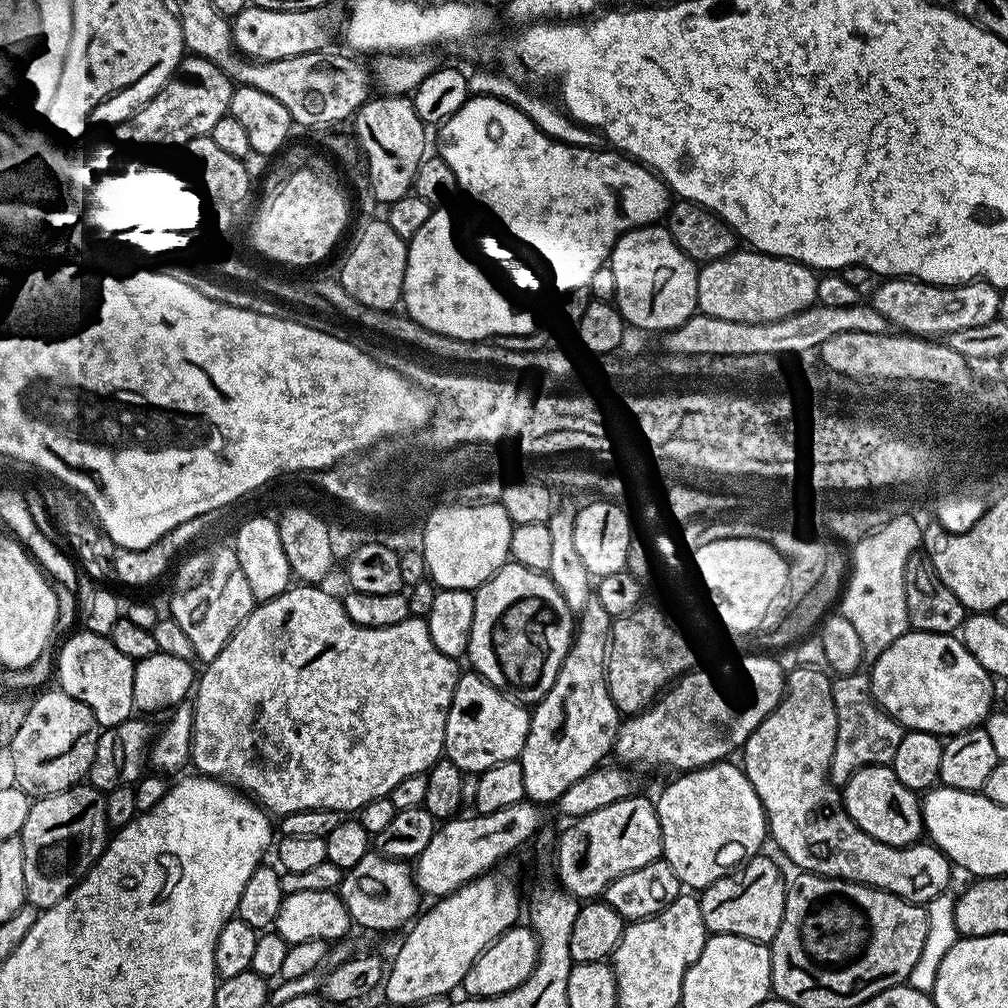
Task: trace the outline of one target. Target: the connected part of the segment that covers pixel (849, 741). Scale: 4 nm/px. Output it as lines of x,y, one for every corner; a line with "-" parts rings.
837,675
832,682
832,693
834,710
838,714
838,734
828,767
828,779
833,785
843,786
860,768
875,764
891,765
894,750
898,750
898,742
902,742
905,729
876,703
867,675

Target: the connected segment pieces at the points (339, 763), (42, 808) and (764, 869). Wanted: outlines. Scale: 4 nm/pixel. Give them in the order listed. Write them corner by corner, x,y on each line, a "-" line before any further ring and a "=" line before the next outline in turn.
300,582
289,586
278,598
257,603
252,613
242,622
242,626
230,638
230,642
226,642
222,654
207,661
205,668
208,669
199,673
194,699
191,701
194,714
191,767
196,767
193,769
199,775
227,781
276,818
294,814
298,810
315,808
329,808
341,814
352,814
365,808
370,802
391,797
394,786
398,786
402,778
410,778
410,774
419,772
427,773
428,769
441,759
444,751
446,714
454,698
454,686
462,675
461,669
456,669
457,661
442,654
442,650
434,646
427,619
409,618
398,622
398,626
382,628
358,626
350,622
343,599
336,597
335,600
322,589
324,588
314,584
=
81,782
58,794
32,800
32,809
30,814
26,814
26,826
22,826
19,837
22,842
22,855
26,857
26,901
33,904
37,910
57,904
104,853
104,846
110,839
110,825
106,818
104,798
105,793
100,789
90,783
=
757,854
747,861
743,866
731,871
728,875
718,878
708,888
703,889
699,893
698,899
700,901
700,909
702,910
702,922
707,926
709,933
712,934
734,934
742,938
750,938
751,940
759,940
761,942
770,942
778,934
778,926
782,926
782,914
786,906
786,876
780,873
780,868
765,854

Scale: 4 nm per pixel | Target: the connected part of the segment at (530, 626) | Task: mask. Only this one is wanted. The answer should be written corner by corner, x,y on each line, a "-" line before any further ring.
511,562
503,564
490,579
474,592
474,626
470,630
470,646
467,663
490,686
506,693
511,700
525,706
535,706
554,686
554,678
558,678
559,668
572,645
574,633
574,613
562,594
558,594
558,586
547,574
535,572
521,564

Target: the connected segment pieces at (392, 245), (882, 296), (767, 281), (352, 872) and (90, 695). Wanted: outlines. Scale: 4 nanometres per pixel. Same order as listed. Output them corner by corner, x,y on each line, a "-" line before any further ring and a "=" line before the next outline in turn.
383,219
372,220
361,230
356,245
349,250
338,279
358,302
372,308
392,310
401,303
404,295
407,257
408,241
398,238
=
893,276
879,281
876,293
870,297
870,303
882,318
886,318
893,329
906,334
923,336
925,338
947,338
954,330
967,330
969,326
986,326
986,322
997,319
1000,314
1001,289
983,280
973,280
966,284
928,284
925,280
907,276
=
737,250
723,256
717,260
709,260
698,271
698,298
696,299
696,307
705,316
713,316
714,318
722,318
730,322
742,322
743,324
765,324
766,322
774,322
786,318
795,312
801,312
809,308
811,304
816,303
816,281
818,279
817,273
809,268
806,264
801,264
799,260
787,260
784,256
768,256
765,252
758,252
755,250
=
370,850
358,866
347,869
341,875
338,891
357,929
369,928
372,932
403,929
415,921
422,908
422,893
416,887
413,869
405,861
391,860
375,850
=
76,630
65,640
68,641
61,646
60,657
56,660
56,676
60,679
59,691
90,706
101,729
112,728
129,719
134,712
134,661
126,658
126,654
122,654
122,650
118,650
118,646
114,646
107,636

